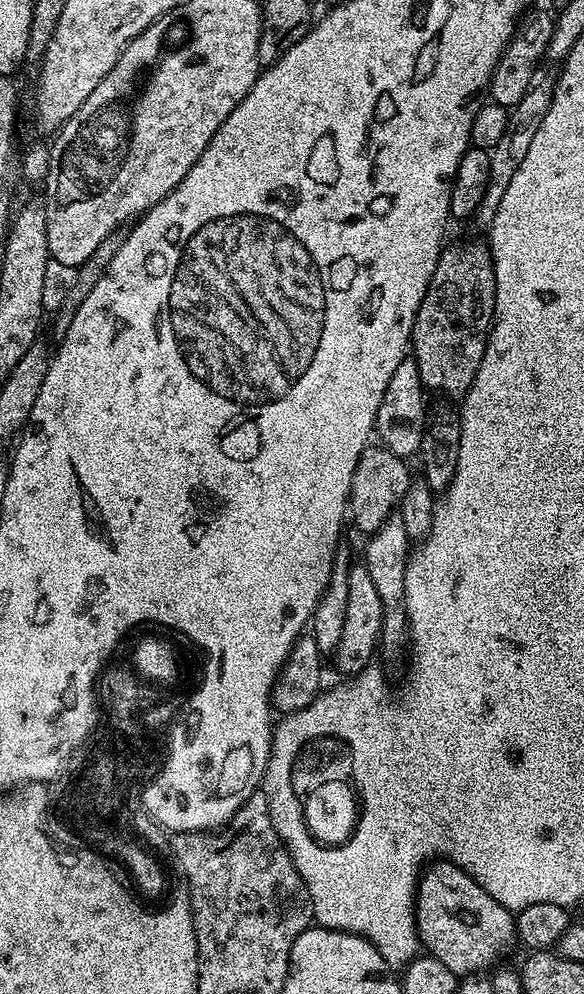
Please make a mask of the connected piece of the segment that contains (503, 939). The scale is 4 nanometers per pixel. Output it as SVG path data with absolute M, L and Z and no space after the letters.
M441 858L437 864L431 864L423 869L419 877L414 901L416 934L420 938L423 951L462 978L479 973L481 971L479 968L491 969L497 963L495 960L511 944L517 943L515 915L509 909L502 907L497 900L490 898L490 894L486 894L486 890L482 890L482 886L478 886L478 882L474 882L472 876L451 860Z

